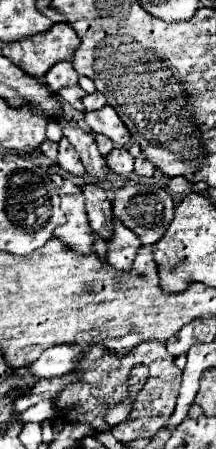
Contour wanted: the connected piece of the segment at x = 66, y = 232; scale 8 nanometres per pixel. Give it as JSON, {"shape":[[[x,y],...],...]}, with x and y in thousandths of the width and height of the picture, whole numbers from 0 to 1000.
{"shape":[[[296,401],[278,428],[278,468],[306,477],[306,494],[259,503],[250,526],[296,535],[324,552],[352,561],[426,561],[426,508],[398,486],[398,459],[389,459],[389,437],[361,414],[343,414],[324,401]]]}

